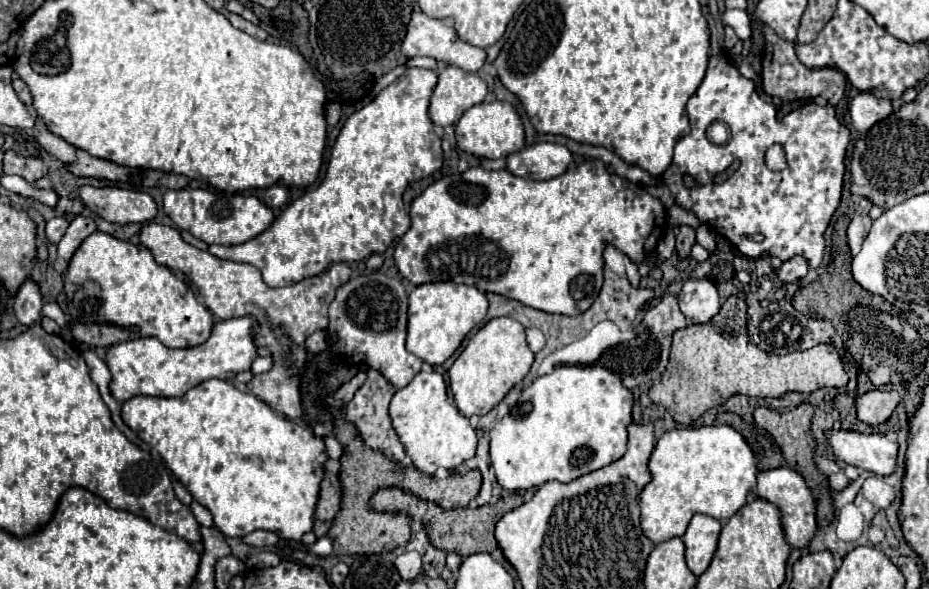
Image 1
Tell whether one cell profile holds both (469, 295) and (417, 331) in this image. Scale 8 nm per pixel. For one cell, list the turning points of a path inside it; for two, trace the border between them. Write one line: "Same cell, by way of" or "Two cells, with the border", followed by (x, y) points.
Same cell, by way of (467, 306), (423, 326)

